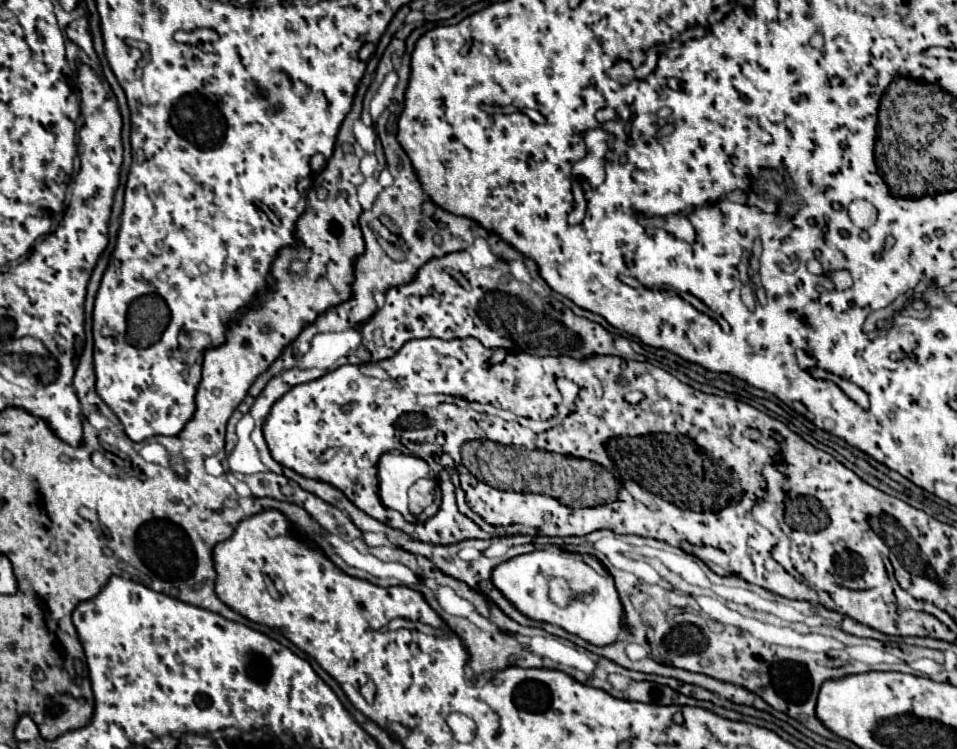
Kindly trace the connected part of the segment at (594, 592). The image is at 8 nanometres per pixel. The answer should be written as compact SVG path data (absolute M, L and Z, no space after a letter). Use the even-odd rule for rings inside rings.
M543 549L543 551L533 551L527 555L513 557L495 567L493 583L527 617L559 625L565 631L579 635L591 645L611 645L619 639L619 633L625 631L625 607L617 597L617 587L613 577L599 575L595 569L579 561L575 555L557 549ZM553 575L565 577L573 587L573 597L575 597L573 609L557 609L555 605L549 603L545 581Z

